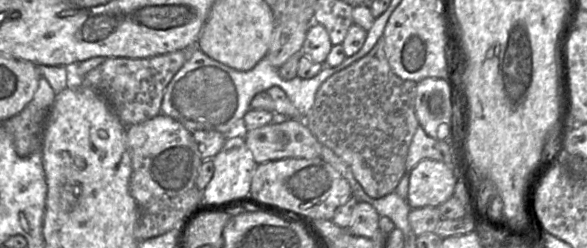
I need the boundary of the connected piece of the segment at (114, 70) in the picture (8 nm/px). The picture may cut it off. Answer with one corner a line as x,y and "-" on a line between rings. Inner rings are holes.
192,48
149,58
106,58
81,79
81,86
94,90
126,126
145,122
161,114
165,88
188,60

